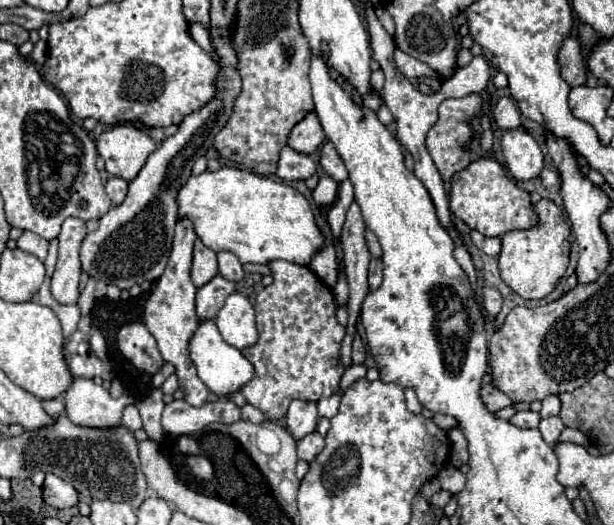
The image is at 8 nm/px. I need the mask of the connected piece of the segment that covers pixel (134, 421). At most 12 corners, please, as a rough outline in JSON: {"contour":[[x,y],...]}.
{"contour":[[135,405],[123,409],[121,423],[131,431],[143,427]]}

